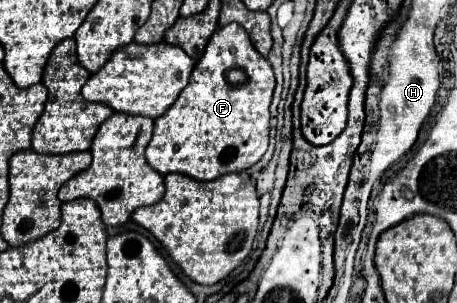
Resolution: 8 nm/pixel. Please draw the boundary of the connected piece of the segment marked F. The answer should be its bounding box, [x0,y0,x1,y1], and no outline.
[147,23,275,181]

